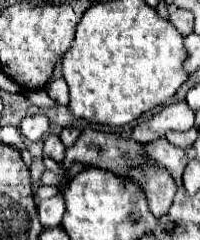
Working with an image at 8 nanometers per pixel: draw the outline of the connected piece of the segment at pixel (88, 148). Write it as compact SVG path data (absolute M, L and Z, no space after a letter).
M84 128L82 134L78 136L78 140L70 146L70 150L66 152L64 164L70 166L72 162L80 162L84 166L94 166L94 168L102 168L114 174L122 174L126 178L130 178L130 182L134 180L134 184L138 184L144 194L146 194L146 202L148 208L156 214L156 216L164 216L172 204L172 198L176 194L176 182L170 176L168 170L164 170L162 166L156 166L144 152L144 144L138 144L136 140L132 140L130 136L122 136L122 134L108 134L102 130L92 130L92 128Z

